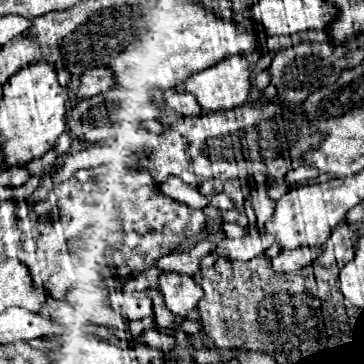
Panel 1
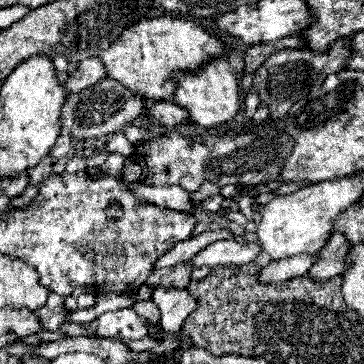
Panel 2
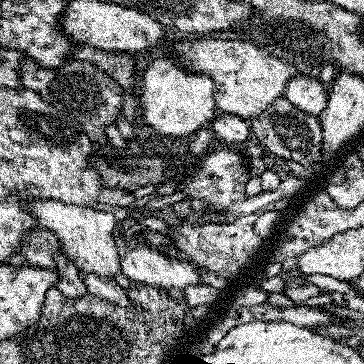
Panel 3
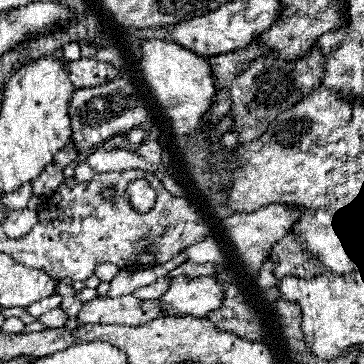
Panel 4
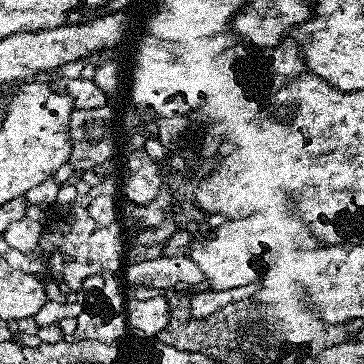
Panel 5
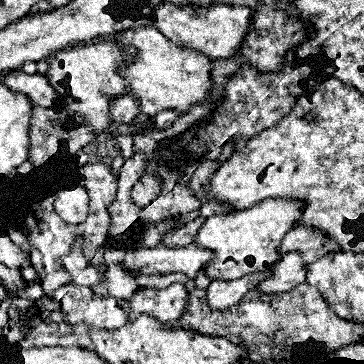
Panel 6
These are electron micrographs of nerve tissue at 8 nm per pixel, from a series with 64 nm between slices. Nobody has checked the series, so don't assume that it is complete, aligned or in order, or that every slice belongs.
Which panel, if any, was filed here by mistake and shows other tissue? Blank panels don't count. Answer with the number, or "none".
none

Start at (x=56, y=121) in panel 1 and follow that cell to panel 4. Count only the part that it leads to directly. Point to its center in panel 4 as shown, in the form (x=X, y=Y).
(x=32, y=129)

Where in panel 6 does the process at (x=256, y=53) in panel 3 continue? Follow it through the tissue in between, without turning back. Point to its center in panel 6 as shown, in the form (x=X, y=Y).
(x=84, y=78)

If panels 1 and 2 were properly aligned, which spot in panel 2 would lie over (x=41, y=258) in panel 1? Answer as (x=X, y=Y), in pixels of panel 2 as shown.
(x=50, y=256)

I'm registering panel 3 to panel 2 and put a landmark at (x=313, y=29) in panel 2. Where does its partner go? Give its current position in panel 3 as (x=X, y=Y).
(x=44, y=43)

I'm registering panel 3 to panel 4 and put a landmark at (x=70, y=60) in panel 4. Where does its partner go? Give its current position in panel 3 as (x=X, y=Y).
(x=333, y=82)

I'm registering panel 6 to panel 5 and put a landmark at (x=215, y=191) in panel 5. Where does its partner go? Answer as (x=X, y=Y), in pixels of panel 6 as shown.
(x=237, y=175)

